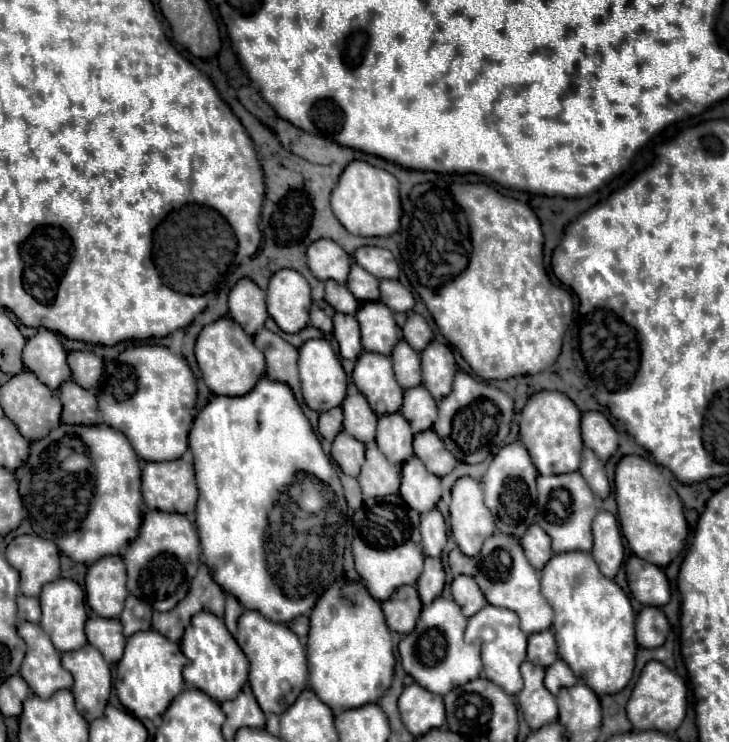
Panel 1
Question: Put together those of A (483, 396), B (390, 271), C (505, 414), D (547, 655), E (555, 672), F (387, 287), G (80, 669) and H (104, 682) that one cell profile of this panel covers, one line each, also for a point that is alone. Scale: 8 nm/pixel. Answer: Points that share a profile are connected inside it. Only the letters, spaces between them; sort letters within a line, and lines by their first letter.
A C
B
D
E
F
G H

